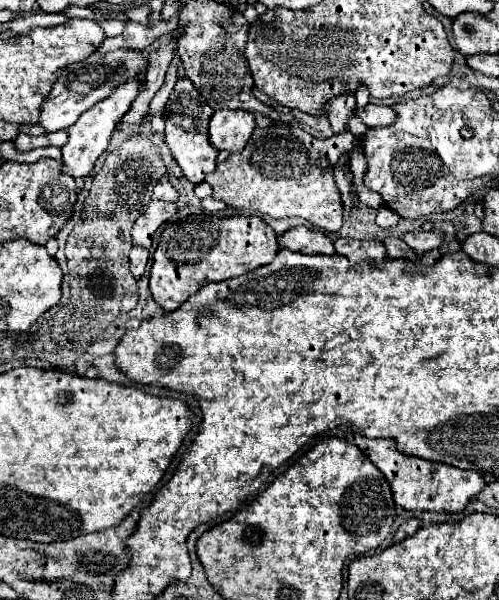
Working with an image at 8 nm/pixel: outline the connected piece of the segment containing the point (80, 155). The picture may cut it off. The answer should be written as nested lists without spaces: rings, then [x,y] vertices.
[[[135,79],[127,81],[125,85],[121,85],[115,93],[111,93],[111,97],[107,97],[107,101],[101,101],[99,105],[93,105],[87,113],[83,113],[83,117],[79,117],[79,121],[75,125],[71,125],[69,133],[69,141],[65,147],[61,147],[61,161],[63,161],[63,169],[67,175],[81,179],[87,177],[93,171],[93,165],[97,161],[97,157],[107,149],[109,139],[115,131],[115,125],[121,121],[121,117],[131,109],[133,99],[139,93],[139,83]]]

